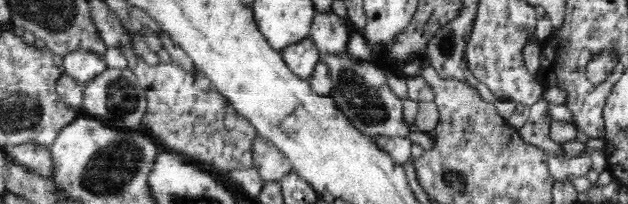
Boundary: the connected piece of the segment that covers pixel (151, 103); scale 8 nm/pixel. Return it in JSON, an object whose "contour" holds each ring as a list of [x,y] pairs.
{"contour":[[[128,40],[125,47],[123,55],[128,62],[128,69],[141,83],[141,92],[147,93],[144,122],[151,136],[155,136],[167,148],[177,149],[221,170],[245,171],[256,167],[253,142],[259,136],[259,131],[213,88],[203,73],[194,68],[187,70],[173,61],[159,61],[157,65],[149,66],[134,54]]]}

